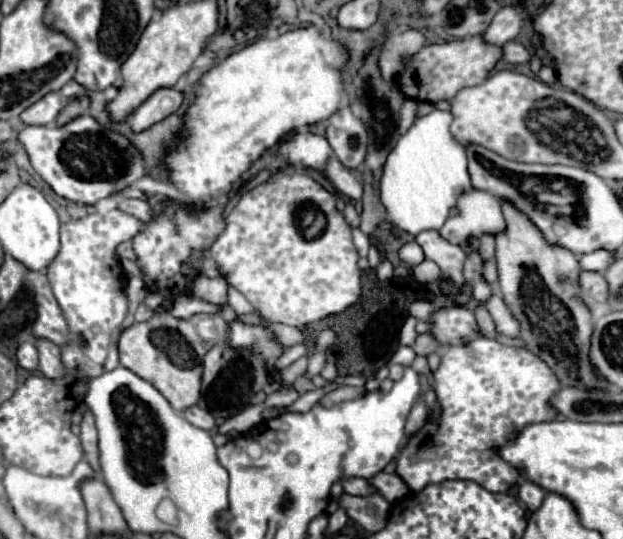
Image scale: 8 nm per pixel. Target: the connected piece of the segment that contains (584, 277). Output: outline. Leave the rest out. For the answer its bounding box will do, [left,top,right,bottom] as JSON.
[580,272,606,302]

